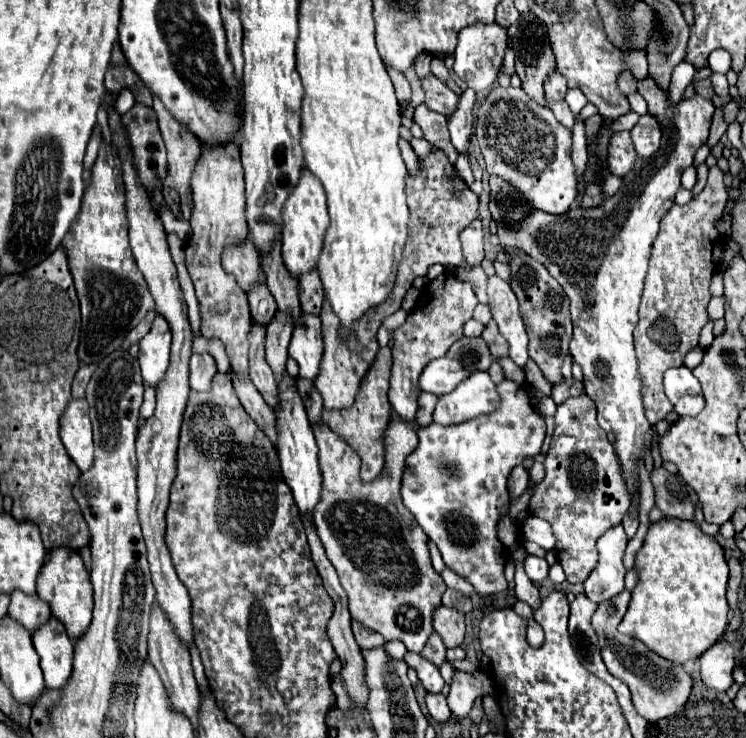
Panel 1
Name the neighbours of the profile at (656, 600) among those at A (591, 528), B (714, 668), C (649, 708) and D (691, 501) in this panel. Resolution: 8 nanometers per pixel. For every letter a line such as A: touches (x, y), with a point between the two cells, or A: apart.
A: apart
B: touches (708, 649)
C: touches (642, 641)
D: touches (678, 518)

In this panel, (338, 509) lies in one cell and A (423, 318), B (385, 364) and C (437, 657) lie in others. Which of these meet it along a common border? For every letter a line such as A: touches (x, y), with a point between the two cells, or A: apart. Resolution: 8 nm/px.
A: touches (405, 421)
B: touches (357, 452)
C: touches (426, 641)

